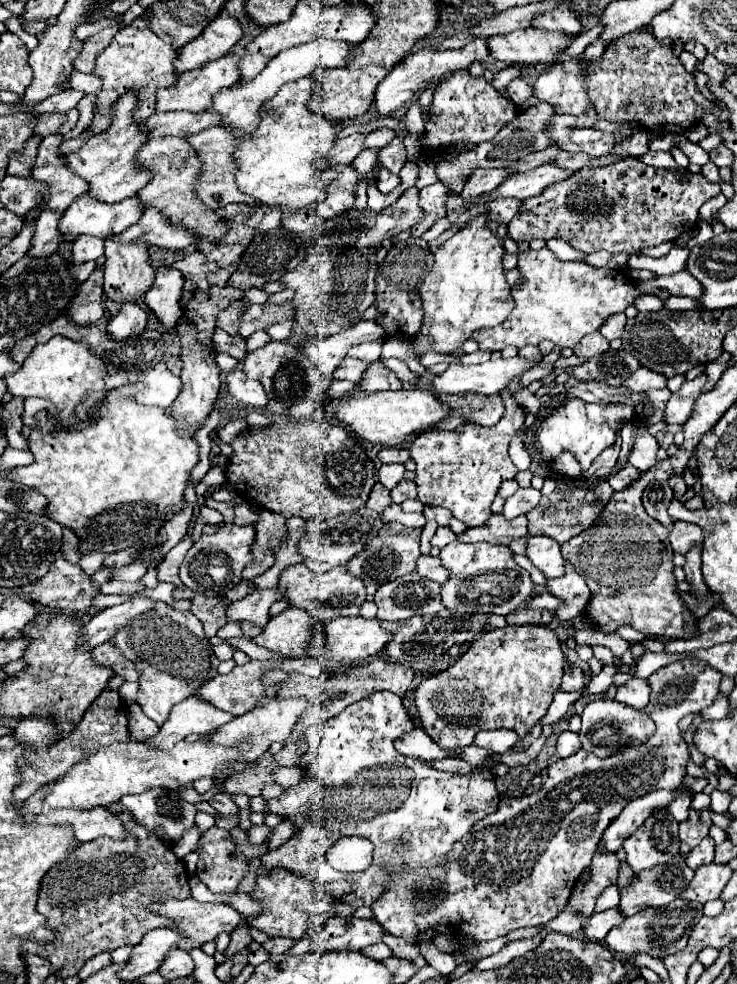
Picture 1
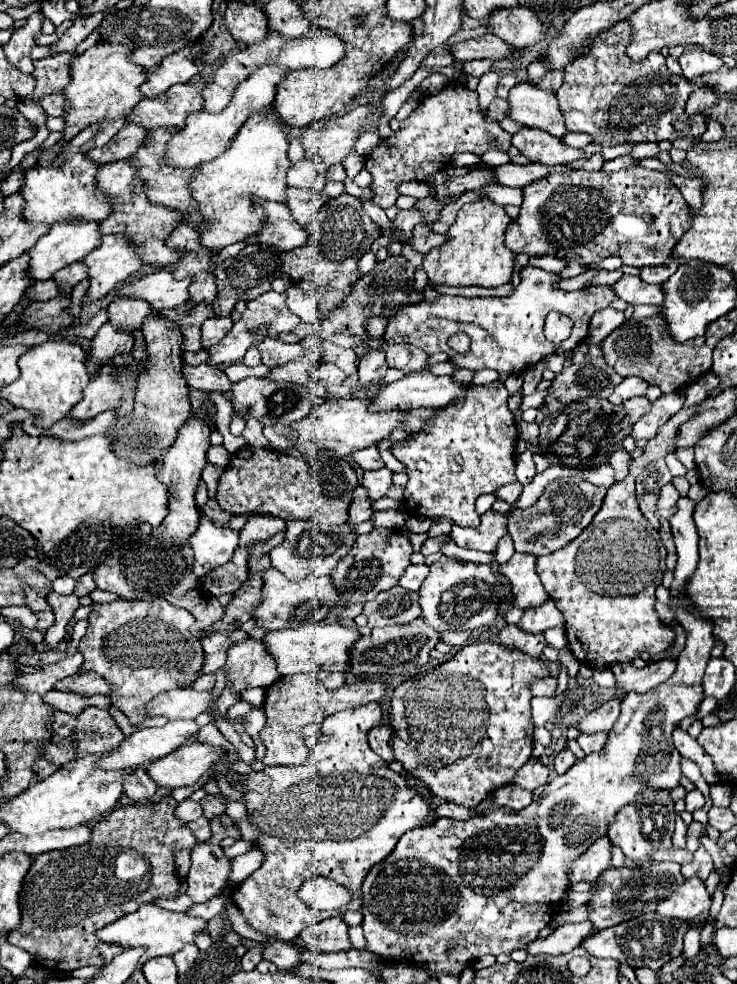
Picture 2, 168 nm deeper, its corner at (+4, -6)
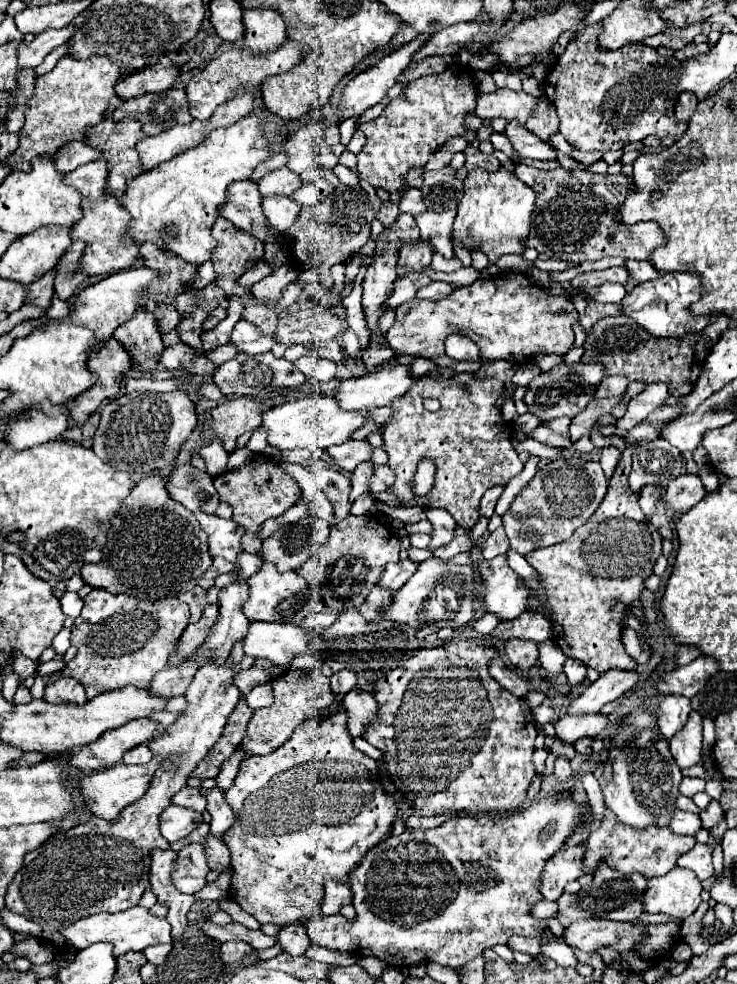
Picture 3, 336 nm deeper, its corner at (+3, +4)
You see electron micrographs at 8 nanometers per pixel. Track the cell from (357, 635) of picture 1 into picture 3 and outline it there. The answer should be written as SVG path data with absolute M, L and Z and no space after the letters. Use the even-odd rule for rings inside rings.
M251 622L245 636L245 654L267 658L277 666L291 666L291 660L309 652L309 628L281 622Z

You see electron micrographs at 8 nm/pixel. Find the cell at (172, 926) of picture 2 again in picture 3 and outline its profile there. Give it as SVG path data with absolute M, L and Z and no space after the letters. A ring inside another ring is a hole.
M133 906L133 908L129 908L125 912L117 912L117 914L101 912L101 914L93 914L87 918L79 918L75 924L63 928L61 932L75 948L87 948L95 942L111 942L115 956L121 956L129 950L143 952L143 948L147 948L147 946L171 942L171 938L169 938L171 926L169 926L167 918L159 918L159 916L151 914L145 906Z

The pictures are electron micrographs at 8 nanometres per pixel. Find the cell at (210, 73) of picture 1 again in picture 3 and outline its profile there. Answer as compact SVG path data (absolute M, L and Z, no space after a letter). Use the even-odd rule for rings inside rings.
M169 88L159 94L149 92L121 102L121 106L111 116L113 120L121 120L129 114L143 122L143 130L149 136L155 136L175 124L193 120L193 116L189 114L189 100L185 96L185 90L179 88Z

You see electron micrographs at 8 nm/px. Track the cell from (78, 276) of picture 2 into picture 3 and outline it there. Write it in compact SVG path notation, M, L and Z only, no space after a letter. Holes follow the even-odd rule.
M57 270L55 272L47 272L43 274L39 280L35 280L33 284L29 284L29 292L27 292L27 302L41 306L41 308L49 308L51 306L51 296L53 296L53 282L55 282Z

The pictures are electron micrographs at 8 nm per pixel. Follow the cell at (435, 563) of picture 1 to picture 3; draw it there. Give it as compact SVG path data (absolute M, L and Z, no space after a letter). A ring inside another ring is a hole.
M409 558L407 560L399 560L395 564L387 564L385 572L383 572L381 580L379 580L379 586L389 588L389 590L401 588L409 580L409 576L413 576L417 566L419 564L413 564L413 560L409 560Z

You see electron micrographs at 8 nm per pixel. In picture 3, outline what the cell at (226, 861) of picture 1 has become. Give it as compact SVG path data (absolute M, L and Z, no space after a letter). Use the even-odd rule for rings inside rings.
M193 842L177 854L177 866L173 872L173 884L185 894L195 894L207 884L207 874L211 872L205 846Z

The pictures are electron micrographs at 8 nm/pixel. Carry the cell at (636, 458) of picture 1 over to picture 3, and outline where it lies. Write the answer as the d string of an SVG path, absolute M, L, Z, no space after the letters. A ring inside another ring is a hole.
M609 446L609 448L605 448L603 450L603 454L601 454L601 468L603 468L603 472L605 472L605 476L607 478L611 478L613 476L613 472L615 472L615 466L619 464L619 460L621 460L621 450L619 448L615 448L615 446Z

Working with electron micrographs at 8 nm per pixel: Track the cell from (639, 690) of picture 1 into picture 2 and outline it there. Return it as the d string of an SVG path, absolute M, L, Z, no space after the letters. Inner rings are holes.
M612 698L610 702L606 702L604 706L600 706L598 710L590 712L588 716L580 718L576 722L576 728L584 734L592 734L592 732L608 732L616 718L620 714L620 700L618 698Z

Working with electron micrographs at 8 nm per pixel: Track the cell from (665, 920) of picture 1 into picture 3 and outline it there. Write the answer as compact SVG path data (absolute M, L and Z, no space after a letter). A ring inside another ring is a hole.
M577 920L565 930L563 938L571 948L585 952L611 948L623 954L637 946L637 942L633 942L633 924L613 920Z

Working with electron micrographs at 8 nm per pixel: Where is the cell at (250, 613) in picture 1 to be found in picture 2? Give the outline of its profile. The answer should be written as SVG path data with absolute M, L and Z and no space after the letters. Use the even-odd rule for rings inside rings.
M242 630L236 632L216 632L210 634L206 638L202 638L202 648L204 648L204 662L202 662L202 670L200 674L212 674L218 668L222 668L224 660L226 660L226 652L230 646L242 642L246 638L246 634Z

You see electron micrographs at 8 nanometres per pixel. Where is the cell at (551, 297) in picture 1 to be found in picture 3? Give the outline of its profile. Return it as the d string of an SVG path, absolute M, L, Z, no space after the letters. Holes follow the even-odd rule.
M501 272L487 280L477 280L469 286L457 288L443 300L407 300L397 306L395 324L387 332L393 350L401 354L417 354L431 358L441 368L455 368L457 372L475 372L485 360L507 360L513 366L529 362L535 354L565 354L573 340L573 324L579 314L573 300L565 294L553 296L547 288L535 286L523 272ZM563 310L565 316L557 316ZM453 332L469 336L481 348L479 362L459 362L445 354L445 338Z

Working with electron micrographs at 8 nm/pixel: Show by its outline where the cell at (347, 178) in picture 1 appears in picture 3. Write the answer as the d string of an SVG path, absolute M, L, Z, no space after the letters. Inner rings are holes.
M267 196L267 198L263 198L265 216L281 232L285 232L289 228L289 224L293 224L293 220L299 216L301 204L297 202L297 212L293 214L293 202L295 200L291 196Z

